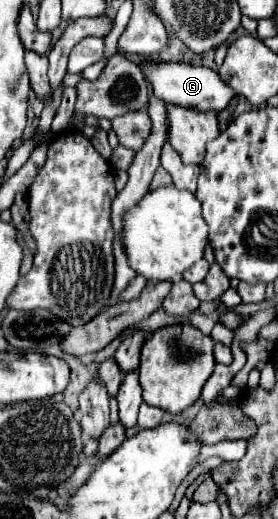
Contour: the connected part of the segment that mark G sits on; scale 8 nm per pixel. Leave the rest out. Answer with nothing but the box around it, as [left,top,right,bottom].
[143,63,235,111]

